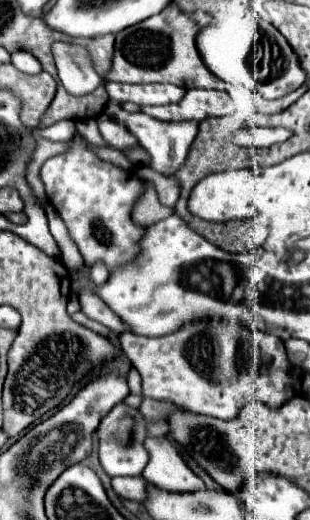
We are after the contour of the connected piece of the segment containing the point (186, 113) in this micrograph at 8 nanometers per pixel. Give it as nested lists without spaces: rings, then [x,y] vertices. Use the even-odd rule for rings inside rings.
[[[190,89],[180,103],[162,107],[140,107],[146,115],[176,123],[176,121],[204,121],[206,117],[224,117],[234,113],[234,103],[226,91]]]

